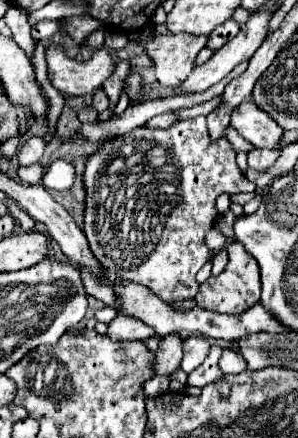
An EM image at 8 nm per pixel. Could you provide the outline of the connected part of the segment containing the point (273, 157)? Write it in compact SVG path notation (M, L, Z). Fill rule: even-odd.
M253 149L249 153L249 167L255 171L267 171L279 157L279 151L271 149Z

